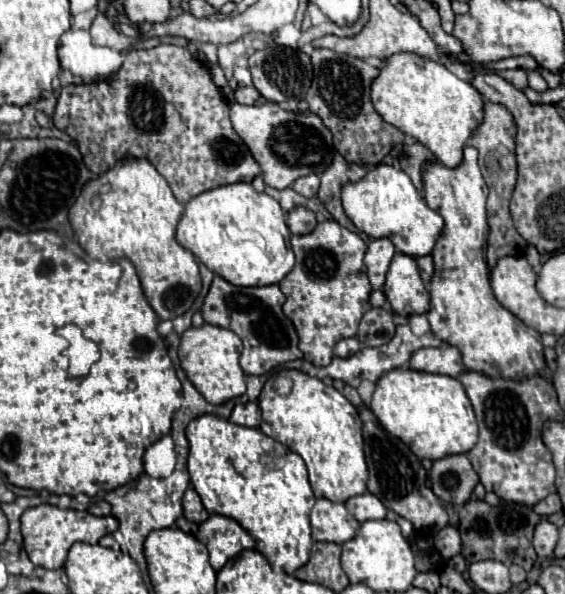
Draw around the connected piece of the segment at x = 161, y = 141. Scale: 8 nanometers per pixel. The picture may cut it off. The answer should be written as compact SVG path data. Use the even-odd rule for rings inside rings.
M160 44L150 50L128 50L124 64L106 80L92 84L64 86L56 112L54 126L66 132L82 152L84 164L94 174L104 174L122 158L146 158L168 180L176 200L186 204L190 198L234 182L252 182L260 174L260 166L252 158L248 146L234 132L228 104L214 86L208 66L196 60L188 48Z

